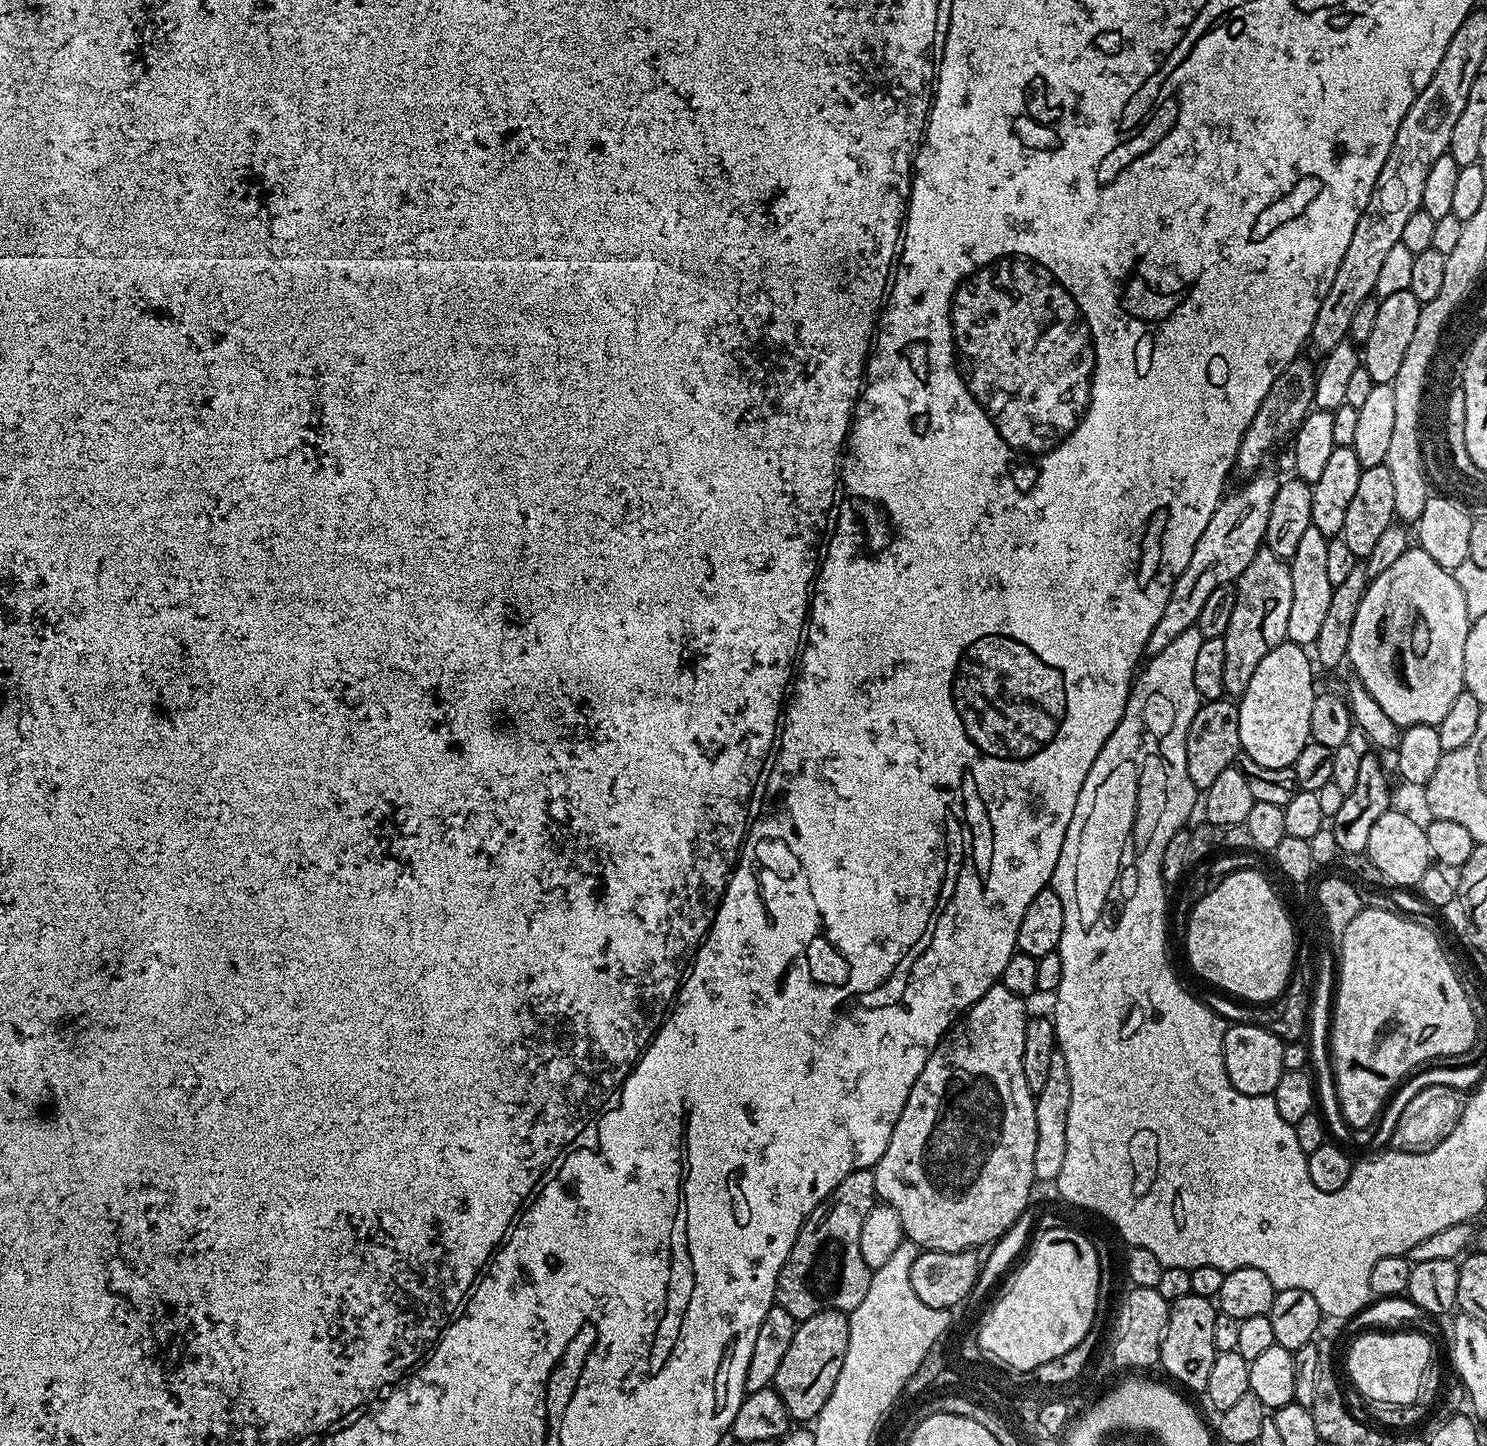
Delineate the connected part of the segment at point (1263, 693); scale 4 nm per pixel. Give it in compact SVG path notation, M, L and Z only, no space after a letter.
M1285 642L1274 646L1250 677L1250 686L1238 697L1238 738L1243 755L1254 758L1258 766L1270 766L1273 770L1291 768L1296 763L1302 746L1310 742L1310 710L1314 710L1314 698L1318 694L1316 680L1312 677L1314 660L1299 644Z

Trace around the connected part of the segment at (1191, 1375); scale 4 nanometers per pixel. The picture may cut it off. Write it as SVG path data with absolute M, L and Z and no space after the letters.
M1190 1295L1171 1301L1160 1347L1159 1367L1165 1368L1177 1380L1175 1383L1181 1389L1189 1388L1197 1394L1203 1393L1206 1382L1210 1379L1210 1370L1214 1367L1217 1354L1214 1346L1214 1318L1217 1311L1217 1305L1206 1296Z

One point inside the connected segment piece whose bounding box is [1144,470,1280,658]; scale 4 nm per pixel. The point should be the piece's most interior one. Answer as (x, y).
(1236, 531)

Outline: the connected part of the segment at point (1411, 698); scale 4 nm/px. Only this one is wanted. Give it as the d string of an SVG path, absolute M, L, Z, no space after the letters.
M1409 546L1398 562L1369 579L1368 589L1354 617L1354 630L1350 630L1347 663L1352 664L1356 671L1353 672L1355 679L1370 690L1374 702L1378 702L1383 712L1394 718L1401 729L1415 724L1439 726L1442 718L1446 718L1454 698L1465 691L1464 659L1469 627L1466 597L1462 595L1462 589L1451 571L1438 566L1438 562L1434 562L1426 550Z

